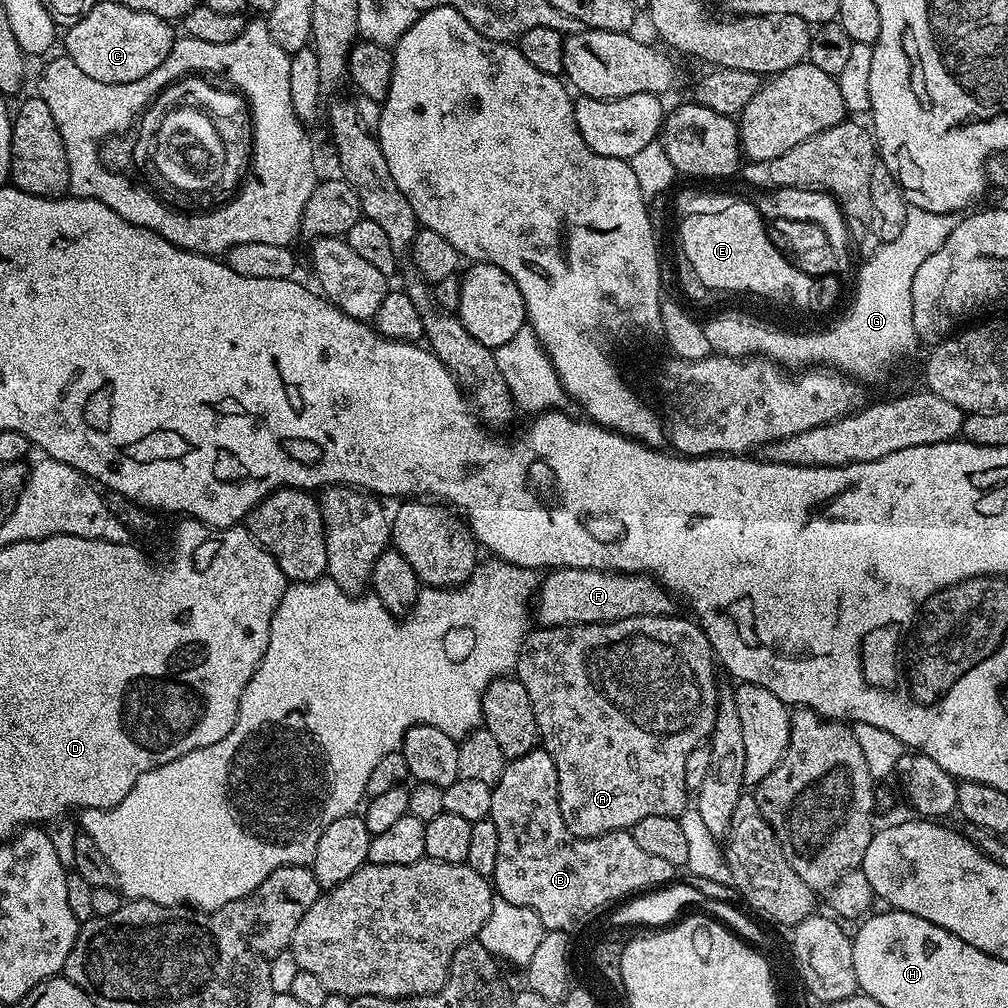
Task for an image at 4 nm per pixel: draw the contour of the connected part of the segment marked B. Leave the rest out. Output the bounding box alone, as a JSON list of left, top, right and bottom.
[490,747,678,932]

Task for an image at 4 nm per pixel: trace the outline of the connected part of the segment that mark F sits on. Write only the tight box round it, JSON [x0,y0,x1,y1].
[534,568,673,628]

